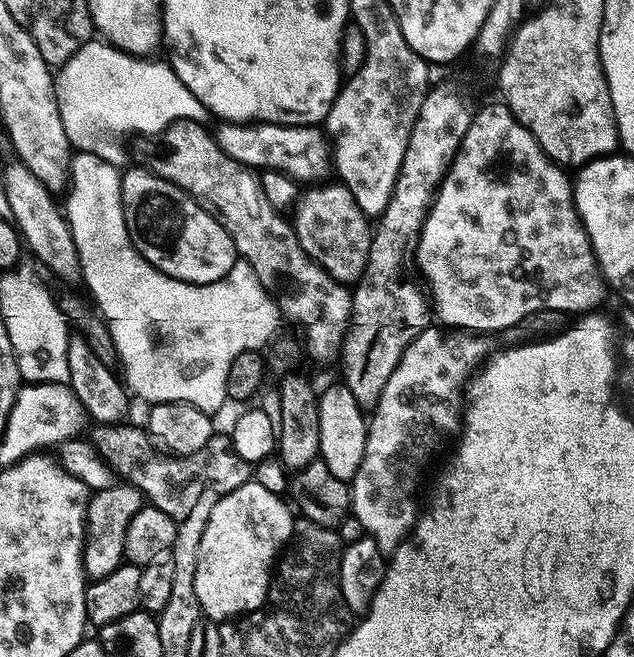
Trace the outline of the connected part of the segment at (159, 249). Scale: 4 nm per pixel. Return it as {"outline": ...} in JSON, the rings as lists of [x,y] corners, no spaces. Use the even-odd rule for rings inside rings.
{"outline":[[[129,167],[120,177],[124,217],[132,245],[159,272],[187,284],[209,284],[222,280],[236,265],[236,247],[212,213],[195,202],[186,201],[186,193],[155,172]]]}

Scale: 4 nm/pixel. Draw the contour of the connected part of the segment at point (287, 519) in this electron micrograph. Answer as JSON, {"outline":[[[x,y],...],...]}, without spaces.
{"outline":[[[249,482],[226,494],[226,498],[222,498],[218,506],[214,506],[206,530],[202,534],[202,542],[198,546],[198,562],[194,570],[194,594],[198,594],[200,611],[209,621],[232,622],[237,619],[235,616],[244,616],[247,612],[259,613],[265,607],[274,565],[282,549],[294,535],[294,512],[291,507],[288,509],[284,502],[284,496],[275,496],[262,485]]]}

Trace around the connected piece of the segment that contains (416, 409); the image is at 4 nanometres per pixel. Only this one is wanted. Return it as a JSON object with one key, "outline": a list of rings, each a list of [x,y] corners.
{"outline":[[[435,327],[425,328],[418,338],[414,338],[414,342],[410,342],[394,374],[390,374],[390,382],[386,382],[370,412],[364,461],[355,479],[350,482],[351,515],[362,522],[365,533],[378,542],[380,551],[385,554],[395,552],[418,518],[424,520],[424,515],[432,512],[434,494],[440,488],[442,474],[447,474],[450,466],[455,466],[458,450],[464,448],[466,410],[472,408],[474,378],[480,377],[482,370],[489,368],[493,354],[503,358],[504,352],[520,352],[524,349],[524,344],[520,342],[502,342],[493,346],[491,337],[472,334],[460,334],[457,340],[447,340],[443,336],[445,333]]]}

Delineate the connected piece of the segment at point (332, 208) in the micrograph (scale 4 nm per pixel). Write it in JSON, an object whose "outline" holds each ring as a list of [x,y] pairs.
{"outline":[[[320,182],[299,193],[294,205],[296,237],[302,250],[314,263],[325,268],[339,284],[355,285],[364,273],[373,229],[368,228],[369,217],[354,202],[354,194],[339,182]]]}

